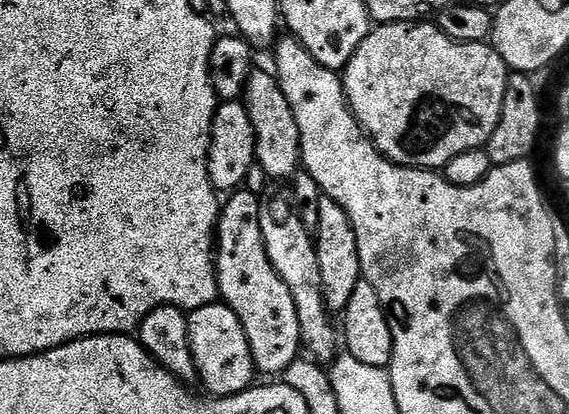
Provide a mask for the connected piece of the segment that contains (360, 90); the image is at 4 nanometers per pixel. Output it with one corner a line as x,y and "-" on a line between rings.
432,22
412,23
387,23
377,25
370,30
369,36
359,45
359,49
349,58
349,63
343,72
345,95
349,99
349,107
353,110
354,117
364,129
377,148
401,167
415,167
418,169
443,169
451,157
459,157
459,153
467,153
467,149
485,147
489,139
495,133
499,125
499,117
503,113
503,97
507,89
507,81
511,74
510,68
506,67
503,57
488,42
484,43
461,43
457,39
447,37
441,28

